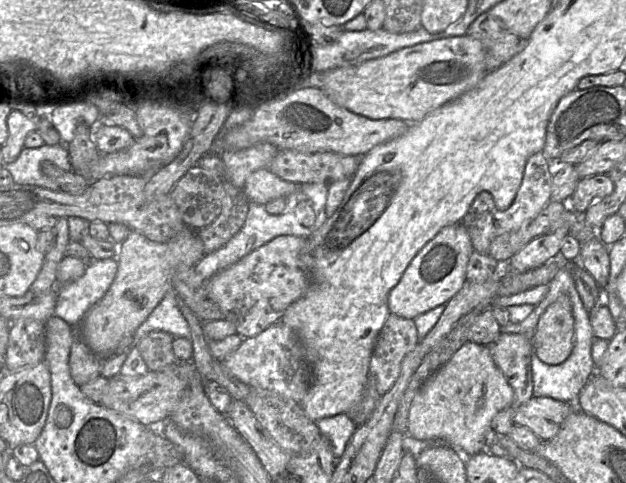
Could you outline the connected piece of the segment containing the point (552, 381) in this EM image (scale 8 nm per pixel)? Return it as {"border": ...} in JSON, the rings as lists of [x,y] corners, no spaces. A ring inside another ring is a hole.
{"border":[[[560,269],[556,276],[549,283],[549,291],[545,298],[534,307],[530,315],[520,323],[511,323],[500,327],[501,334],[523,334],[532,341],[536,327],[541,315],[554,303],[561,295],[567,295],[572,304],[575,328],[575,344],[570,356],[559,365],[549,365],[542,362],[536,355],[534,348],[531,356],[533,396],[551,397],[555,400],[574,403],[577,400],[582,388],[594,372],[594,362],[591,356],[592,342],[595,338],[591,323],[590,312],[588,312],[580,299],[576,290],[573,277],[566,269]]]}

